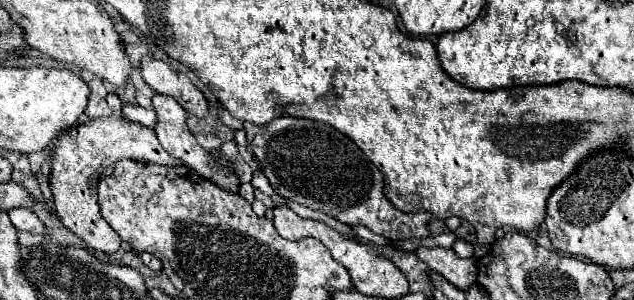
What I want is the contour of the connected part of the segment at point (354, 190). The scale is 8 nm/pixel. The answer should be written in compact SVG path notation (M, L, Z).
M279 117L267 127L243 123L243 129L247 133L249 151L261 163L271 187L285 199L327 213L347 225L365 225L375 235L383 235L391 241L425 239L431 235L429 221L433 215L403 213L393 207L383 195L383 175L379 169L349 137L333 127L309 119Z

